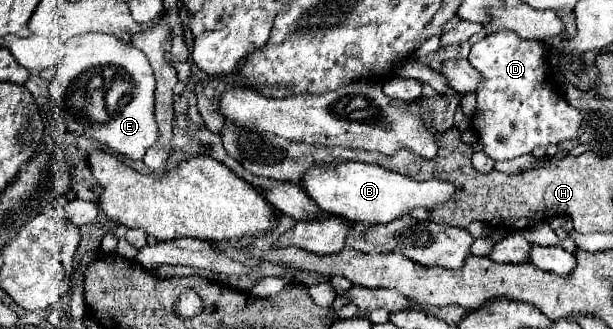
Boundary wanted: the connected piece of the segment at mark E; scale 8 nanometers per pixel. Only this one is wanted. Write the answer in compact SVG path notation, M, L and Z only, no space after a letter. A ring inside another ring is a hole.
M88 32L72 36L66 42L66 54L50 84L50 96L70 114L68 130L72 134L94 138L126 158L142 160L144 152L158 138L154 86L152 66L142 50L112 34Z

